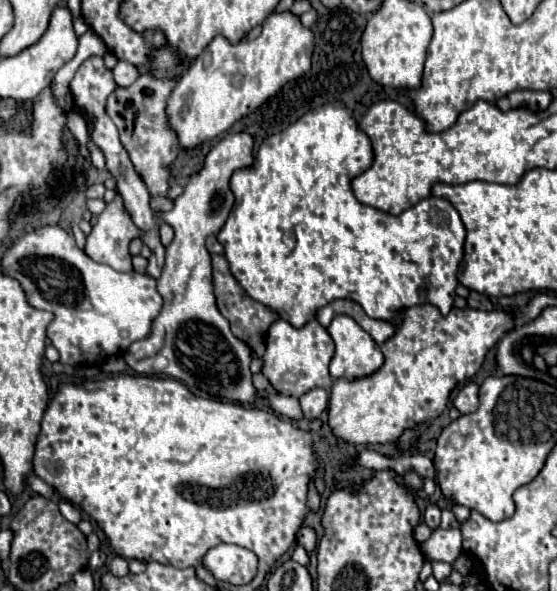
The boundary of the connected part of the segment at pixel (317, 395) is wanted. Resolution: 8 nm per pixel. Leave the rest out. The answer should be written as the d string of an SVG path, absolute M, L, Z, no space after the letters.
M314 388L306 394L300 396L300 406L302 406L302 412L308 420L314 420L318 418L326 406L328 406L328 394L322 390L322 388Z

